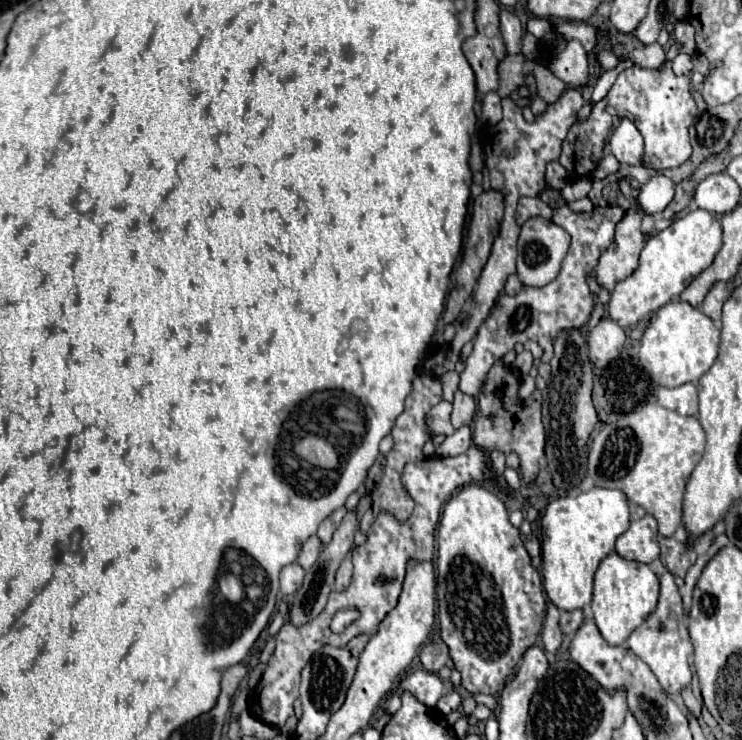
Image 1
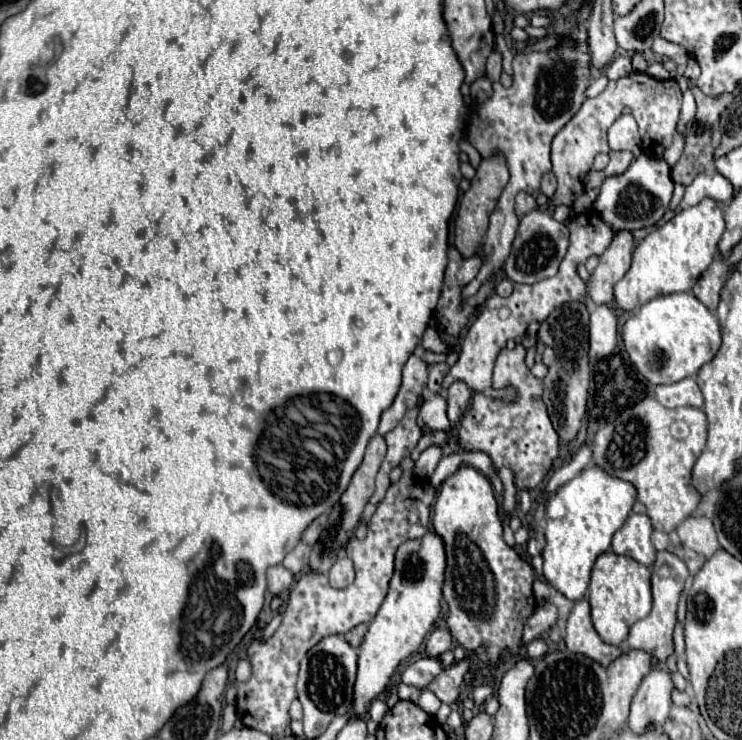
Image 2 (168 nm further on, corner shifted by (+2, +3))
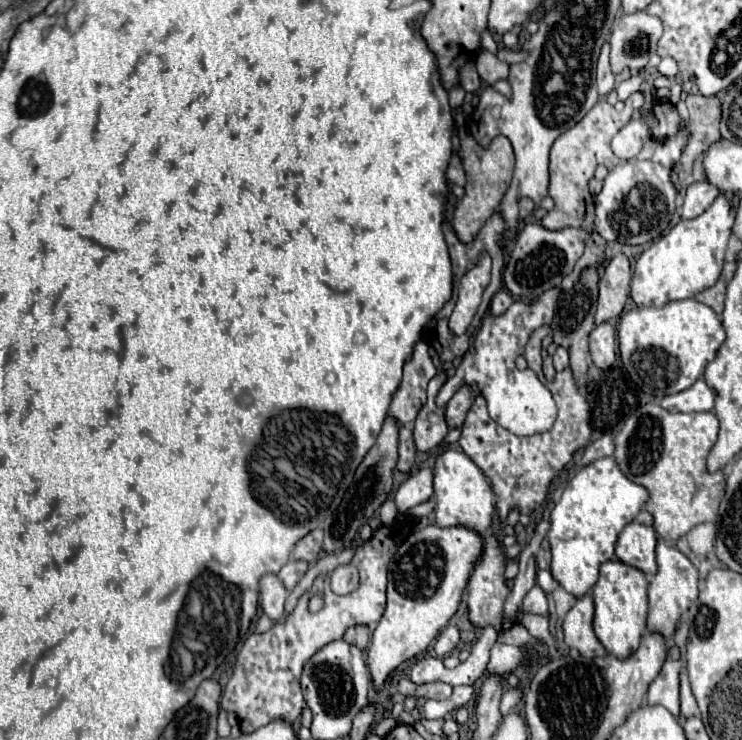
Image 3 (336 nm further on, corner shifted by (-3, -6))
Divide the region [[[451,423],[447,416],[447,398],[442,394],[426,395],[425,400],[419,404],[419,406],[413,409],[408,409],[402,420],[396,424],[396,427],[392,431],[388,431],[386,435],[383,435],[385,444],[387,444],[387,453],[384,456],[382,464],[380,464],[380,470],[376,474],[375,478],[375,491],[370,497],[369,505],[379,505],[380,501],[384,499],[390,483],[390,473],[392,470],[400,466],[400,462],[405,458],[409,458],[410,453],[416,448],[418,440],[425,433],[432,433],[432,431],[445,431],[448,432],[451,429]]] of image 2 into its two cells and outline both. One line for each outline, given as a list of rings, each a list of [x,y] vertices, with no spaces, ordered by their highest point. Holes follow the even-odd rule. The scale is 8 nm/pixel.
[[[442,394],[426,395],[425,400],[419,404],[417,424],[422,434],[448,432],[452,426],[447,416],[447,398]]]
[[[419,406],[408,409],[396,427],[383,435],[385,444],[387,444],[387,453],[376,474],[375,491],[370,497],[369,505],[377,507],[384,499],[391,485],[390,473],[394,468],[400,466],[402,460],[409,458],[410,453],[416,448],[418,440],[422,437],[422,430],[417,424],[418,413]]]

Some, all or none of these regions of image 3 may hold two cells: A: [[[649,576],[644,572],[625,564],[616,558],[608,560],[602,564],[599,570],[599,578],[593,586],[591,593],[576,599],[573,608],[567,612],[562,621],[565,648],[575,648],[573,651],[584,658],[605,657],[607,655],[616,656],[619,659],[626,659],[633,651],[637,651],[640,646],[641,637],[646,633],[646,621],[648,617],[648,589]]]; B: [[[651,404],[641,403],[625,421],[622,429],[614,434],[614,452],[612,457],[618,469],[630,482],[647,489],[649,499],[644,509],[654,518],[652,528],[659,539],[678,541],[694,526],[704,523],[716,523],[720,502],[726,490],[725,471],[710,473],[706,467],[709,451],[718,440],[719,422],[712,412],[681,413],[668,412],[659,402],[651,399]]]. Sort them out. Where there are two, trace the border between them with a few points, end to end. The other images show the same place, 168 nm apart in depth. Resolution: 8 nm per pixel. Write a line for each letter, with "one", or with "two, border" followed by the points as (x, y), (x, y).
A: two, border (591, 593), (594, 608), (592, 628), (596, 638), (608, 654)
B: one

